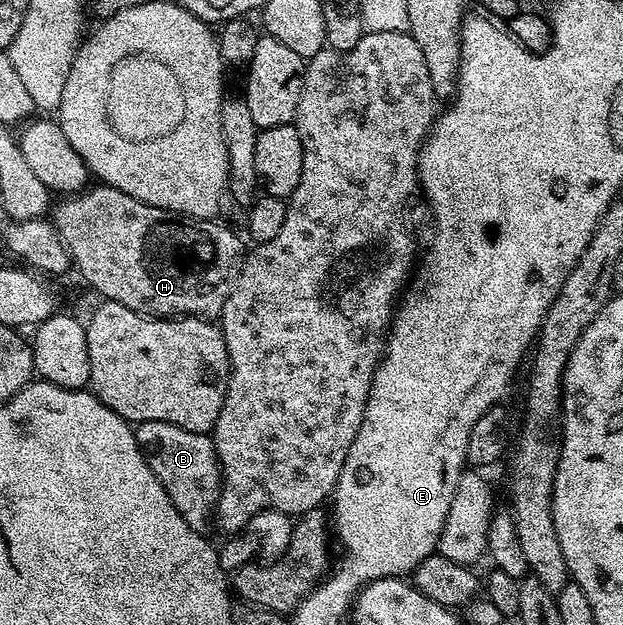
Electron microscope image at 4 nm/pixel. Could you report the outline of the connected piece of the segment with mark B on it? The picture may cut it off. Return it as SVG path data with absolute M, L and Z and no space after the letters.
M161 420L140 422L134 427L135 439L157 480L169 492L169 500L181 512L185 524L200 532L206 531L207 517L216 513L219 504L221 471L215 455L215 443L207 434L189 432Z

